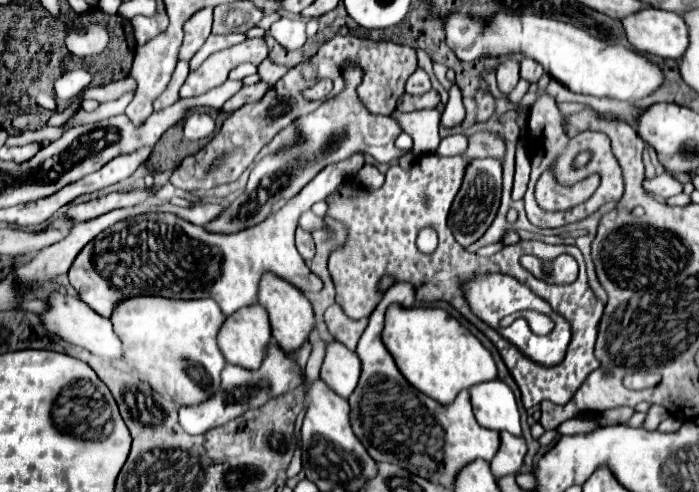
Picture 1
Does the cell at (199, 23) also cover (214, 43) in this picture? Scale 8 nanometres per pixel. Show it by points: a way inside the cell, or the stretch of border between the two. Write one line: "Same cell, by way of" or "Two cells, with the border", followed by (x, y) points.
Two cells, with the border (189, 61), (196, 55), (196, 52), (198, 52), (198, 50), (202, 48), (202, 46), (206, 43), (206, 40), (211, 36), (211, 34)

